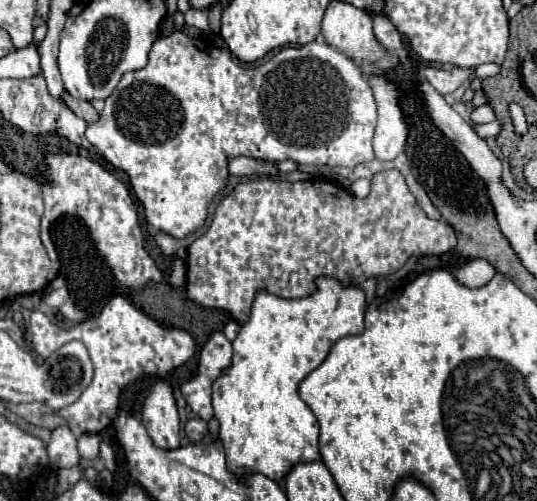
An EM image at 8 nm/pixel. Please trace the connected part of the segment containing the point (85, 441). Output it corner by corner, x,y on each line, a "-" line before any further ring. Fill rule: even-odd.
81,434
79,438
79,454
83,458
95,458
99,452
99,436
97,434

